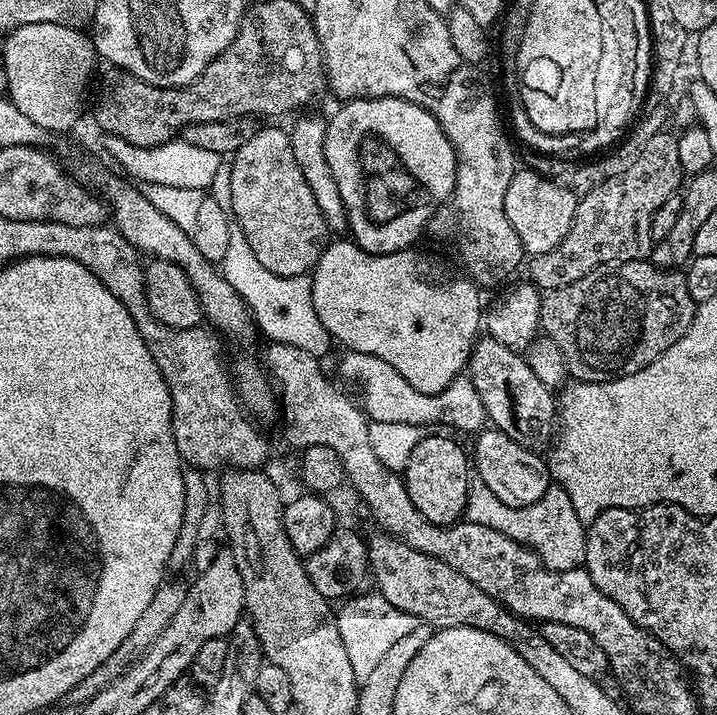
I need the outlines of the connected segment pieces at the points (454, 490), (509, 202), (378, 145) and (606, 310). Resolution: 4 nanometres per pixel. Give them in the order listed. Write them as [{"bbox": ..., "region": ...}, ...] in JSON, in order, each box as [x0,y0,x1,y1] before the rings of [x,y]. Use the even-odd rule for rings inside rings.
[{"bbox":[402,434,470,524],"region":[[[426,434],[418,446],[414,446],[414,454],[410,454],[410,462],[406,462],[402,479],[406,486],[406,494],[410,502],[432,524],[455,524],[465,515],[470,495],[470,456],[456,440],[448,436],[432,436]]]},{"bbox":[506,166,577,257],"region":[[[525,166],[517,167],[516,173],[510,178],[510,186],[506,190],[506,218],[518,234],[520,244],[529,257],[546,254],[546,250],[554,250],[562,238],[570,230],[576,217],[577,197],[569,189],[556,184],[553,179],[540,176]]]},{"bbox":[324,96,456,255],"region":[[[397,96],[350,100],[339,105],[324,132],[326,163],[338,184],[338,194],[346,206],[348,232],[353,243],[372,255],[411,249],[420,231],[432,223],[432,216],[445,204],[456,181],[456,151],[442,126],[422,106]]]},{"bbox":[540,260,696,384],"region":[[[648,260],[611,264],[570,282],[570,286],[547,289],[540,297],[540,326],[545,337],[553,340],[565,360],[567,375],[586,384],[621,380],[654,362],[690,326],[696,303],[687,290],[687,278],[680,270],[657,268]]]}]

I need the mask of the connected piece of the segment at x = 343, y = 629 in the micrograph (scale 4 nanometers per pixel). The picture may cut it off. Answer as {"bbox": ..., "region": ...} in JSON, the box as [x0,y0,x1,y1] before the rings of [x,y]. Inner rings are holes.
{"bbox":[336,591,418,682],"region":[[[371,591],[365,596],[356,594],[345,599],[336,612],[338,634],[342,634],[342,646],[346,646],[350,666],[360,682],[366,678],[366,674],[370,674],[370,670],[374,670],[374,665],[385,656],[386,650],[390,650],[390,646],[394,646],[398,638],[410,634],[410,630],[414,630],[418,623],[410,614],[398,610],[398,606],[390,606],[390,602],[386,602],[386,598],[381,596],[379,591]]]}

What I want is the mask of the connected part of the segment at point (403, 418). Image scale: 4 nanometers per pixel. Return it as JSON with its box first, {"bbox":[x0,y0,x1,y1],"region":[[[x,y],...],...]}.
{"bbox":[338,351,487,433],"region":[[[343,351],[338,368],[344,376],[359,378],[363,396],[360,402],[365,415],[371,421],[408,422],[411,425],[444,424],[464,432],[477,433],[487,421],[485,408],[472,380],[466,376],[457,377],[444,391],[436,395],[423,394],[410,386],[406,378],[389,363],[382,362],[376,355]]]}

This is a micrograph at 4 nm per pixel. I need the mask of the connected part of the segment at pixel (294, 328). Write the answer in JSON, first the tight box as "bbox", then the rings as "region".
{"bbox":[218,219,332,358],"region":[[[230,219],[229,243],[225,257],[218,265],[223,277],[242,298],[253,317],[255,327],[265,334],[266,339],[277,344],[292,345],[322,358],[332,347],[332,339],[314,311],[311,279],[303,276],[282,276],[272,274],[254,255],[254,250],[246,241],[242,226]]]}

